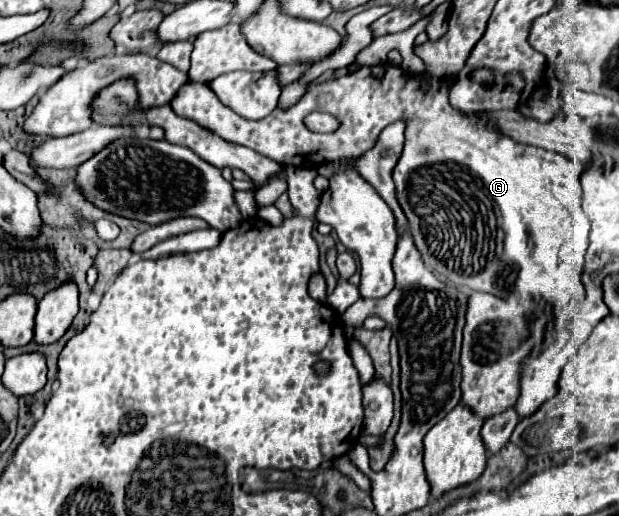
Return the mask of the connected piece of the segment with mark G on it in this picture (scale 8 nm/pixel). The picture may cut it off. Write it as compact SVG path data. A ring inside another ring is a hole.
M237 23L201 33L193 45L189 77L173 65L145 53L101 57L85 67L77 67L65 73L41 97L23 129L41 137L67 137L89 129L95 123L91 103L99 89L123 77L133 77L143 83L143 93L137 91L140 102L134 109L167 105L179 91L173 99L173 111L179 117L191 119L223 139L237 141L281 165L303 169L315 167L315 163L321 165L348 156L359 157L375 145L379 133L390 123L407 121L405 147L393 169L393 181L399 205L409 219L415 247L423 255L423 263L431 271L445 273L453 283L475 291L507 297L511 285L521 285L523 293L547 301L553 307L553 329L525 361L521 395L515 403L517 413L523 419L557 393L557 379L563 365L603 319L603 315L599 315L599 303L587 307L585 287L581 283L583 255L589 245L589 221L581 211L583 165L575 165L561 153L521 145L485 127L485 121L469 115L465 117L449 105L447 85L451 81L441 81L435 89L427 89L419 75L415 77L389 63L359 67L335 81L307 85L303 99L291 109L281 111L275 109L281 87L299 79L309 65L281 65L279 71L275 71L277 63L257 55L247 45ZM313 111L333 115L339 121L339 129L329 135L309 131L305 127L305 117ZM239 115L261 121L245 121ZM537 367L543 373L541 381L537 381Z

